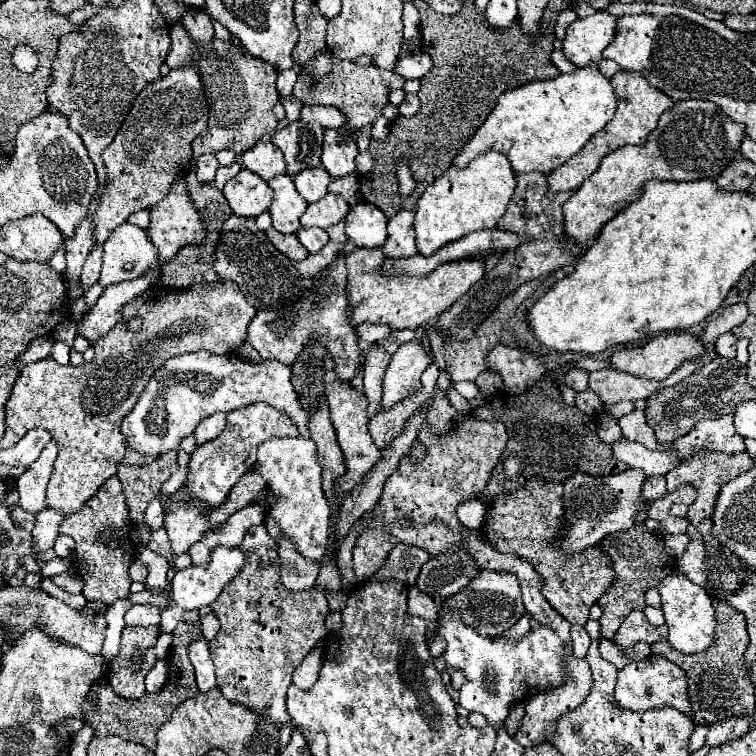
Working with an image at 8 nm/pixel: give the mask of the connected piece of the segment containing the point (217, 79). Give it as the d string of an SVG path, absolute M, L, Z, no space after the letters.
M214 38L214 56L196 62L196 66L202 74L210 118L206 130L192 142L192 172L196 160L204 154L216 154L224 148L230 148L236 154L244 154L256 142L274 134L278 118L272 108L280 102L276 92L276 68L272 68L268 62L262 62L260 58L242 54L234 44L226 44Z

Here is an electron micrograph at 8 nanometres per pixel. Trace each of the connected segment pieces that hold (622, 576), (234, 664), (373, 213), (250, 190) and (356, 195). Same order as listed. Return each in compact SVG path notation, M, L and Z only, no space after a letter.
M642 522L628 528L628 530L618 530L614 534L608 534L604 540L600 540L598 546L602 552L606 552L610 556L612 570L616 572L614 584L598 600L598 606L602 608L602 616L600 616L602 636L612 640L616 636L620 624L624 622L624 618L632 610L644 610L646 608L644 592L648 588L658 586L662 582L662 578L672 574L676 568L676 560L666 552L664 540L658 534L648 532Z
M264 524L252 526L246 532L240 550L246 558L240 574L232 582L228 582L228 586L220 592L220 596L210 604L212 612L222 624L220 634L212 642L208 642L210 658L216 668L216 684L228 700L240 702L248 710L256 712L262 718L270 718L278 728L282 728L290 724L290 716L286 712L286 690L292 684L292 674L302 664L304 656L326 636L324 618L328 614L328 602L326 596L316 588L304 590L302 594L290 594L288 590L282 590L278 582L280 578L278 546L266 532Z
M358 202L346 216L346 236L356 248L376 248L386 240L386 216L370 202Z
M242 168L224 186L224 196L236 216L258 216L270 208L272 190L270 186L252 170Z
M350 174L350 176L342 176L342 178L334 178L328 186L330 192L340 194L342 198L346 198L346 202L350 206L354 206L360 200L360 186L358 186L358 176Z

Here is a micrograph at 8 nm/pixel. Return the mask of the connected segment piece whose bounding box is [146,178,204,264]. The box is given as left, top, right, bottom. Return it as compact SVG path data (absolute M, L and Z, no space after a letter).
M178 178L172 182L168 196L158 202L156 206L150 208L150 226L146 228L146 234L150 234L148 238L152 240L154 248L158 250L158 262L164 264L168 260L172 260L176 256L176 252L186 246L186 244L200 244L204 240L204 228L200 224L198 212L188 196L186 190L186 180Z

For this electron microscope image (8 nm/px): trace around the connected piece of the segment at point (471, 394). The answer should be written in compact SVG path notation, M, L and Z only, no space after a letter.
M454 382L452 388L462 394L466 400L472 400L478 396L478 384L476 382Z

